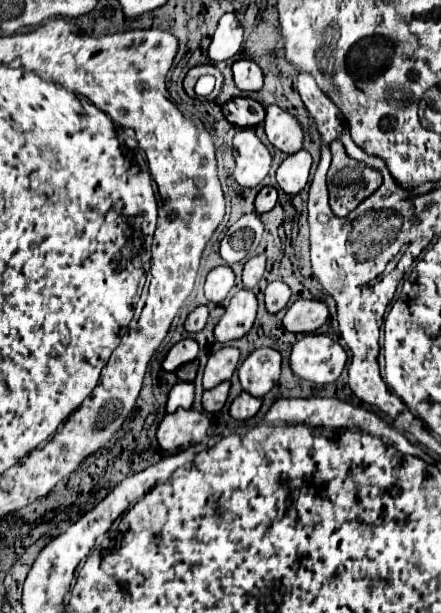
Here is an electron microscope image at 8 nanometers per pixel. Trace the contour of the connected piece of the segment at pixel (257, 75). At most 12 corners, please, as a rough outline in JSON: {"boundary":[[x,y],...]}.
{"boundary":[[255,61],[233,63],[233,81],[241,91],[259,91],[263,73]]}

